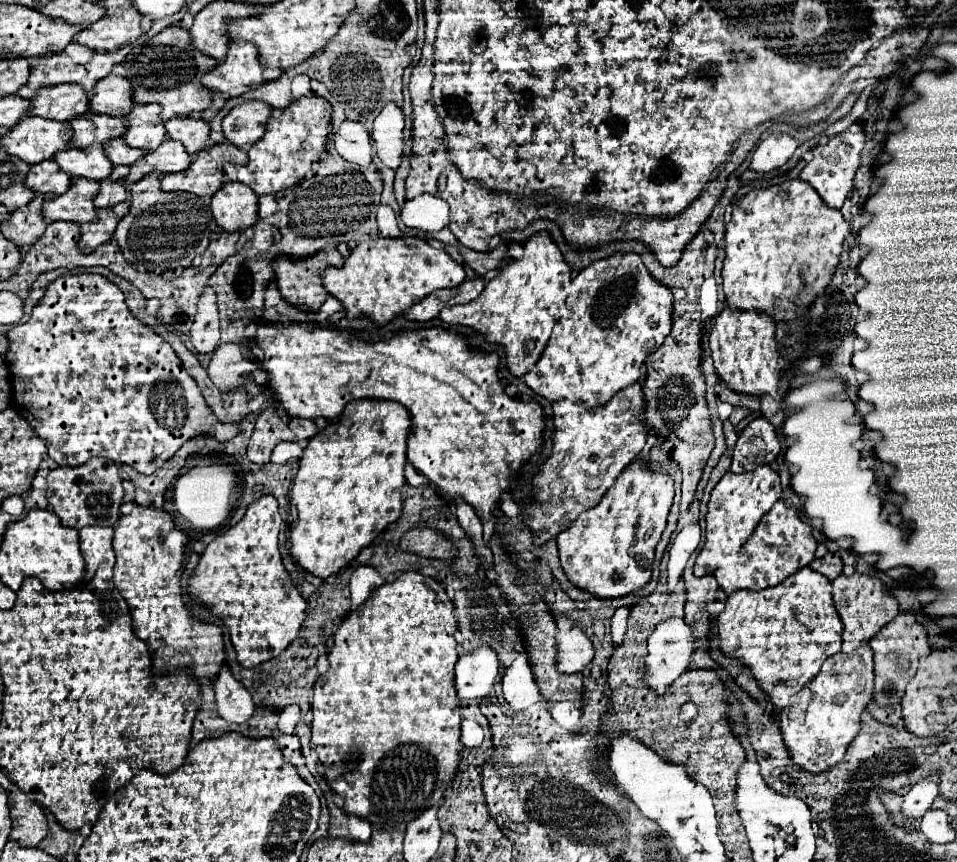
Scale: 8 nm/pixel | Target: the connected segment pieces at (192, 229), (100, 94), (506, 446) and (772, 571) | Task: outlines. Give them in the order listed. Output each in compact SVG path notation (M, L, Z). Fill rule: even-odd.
M156 172L132 184L130 212L120 220L114 232L114 240L126 262L140 272L154 274L192 266L194 258L208 248L210 234L218 228L210 212L210 198L200 198L188 192L164 192L160 190L160 178L162 174Z
M110 74L98 82L98 90L90 102L90 112L124 118L132 106L132 84L122 76Z
M262 322L256 326L254 344L264 352L264 360L258 364L264 366L274 396L290 416L310 420L322 416L332 420L338 418L344 412L344 406L354 398L400 402L412 420L408 462L452 500L462 498L474 506L482 522L494 518L492 512L498 508L500 496L510 490L510 480L516 476L516 470L542 446L542 430L546 422L542 406L510 398L498 378L498 354L470 350L466 338L450 330L412 330L378 344L368 344L360 338L348 340L344 332L332 328L316 328L308 332L300 324L282 326Z
M778 500L760 520L754 534L750 534L750 538L744 542L742 552L728 556L714 576L726 596L734 594L736 590L764 590L778 586L784 582L784 576L796 574L796 570L808 566L814 560L816 546L818 544L812 538L812 528L798 518L796 508L786 506L784 500Z

